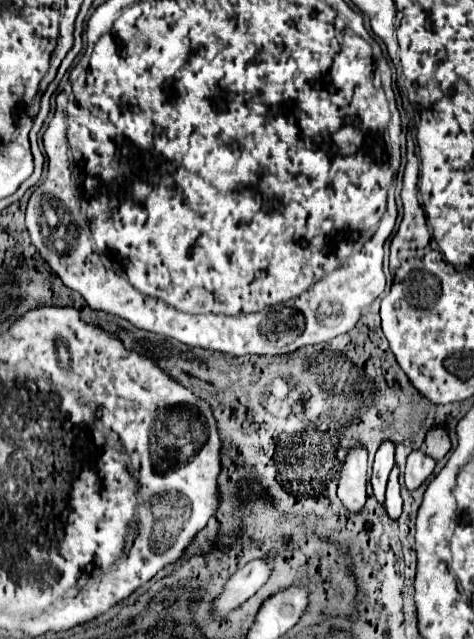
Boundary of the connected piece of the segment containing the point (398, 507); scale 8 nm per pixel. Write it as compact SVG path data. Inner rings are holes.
M394 466L394 472L390 474L388 488L386 488L386 502L384 508L392 520L398 520L402 514L402 498L400 498L400 484L398 484L398 468Z

